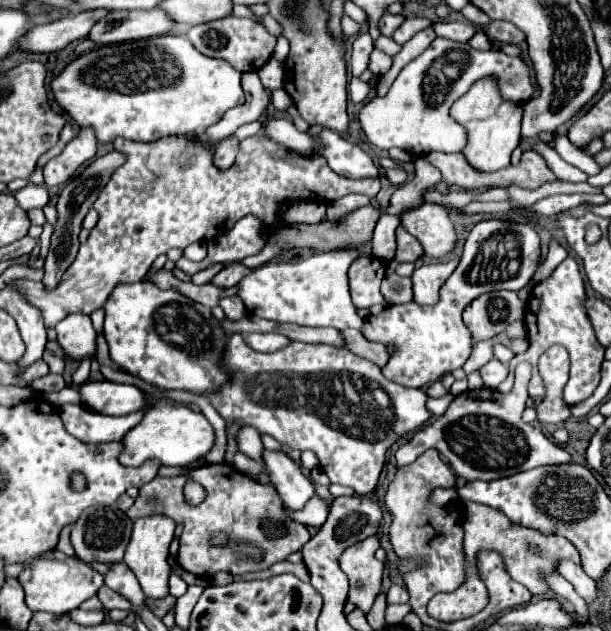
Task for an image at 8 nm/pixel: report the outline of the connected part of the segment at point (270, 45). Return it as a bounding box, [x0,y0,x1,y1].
[188,17,276,71]

